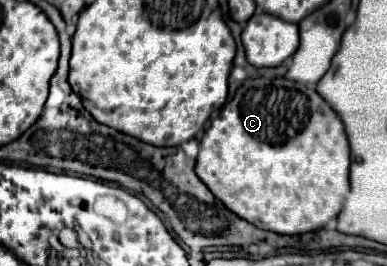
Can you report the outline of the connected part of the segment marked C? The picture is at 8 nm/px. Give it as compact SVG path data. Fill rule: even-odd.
M250 78L232 100L228 100L220 114L200 140L196 158L196 174L208 190L220 198L234 214L262 230L278 234L302 234L328 226L340 212L348 194L348 166L350 148L340 116L330 108L328 132L328 104L322 96L288 78Z

